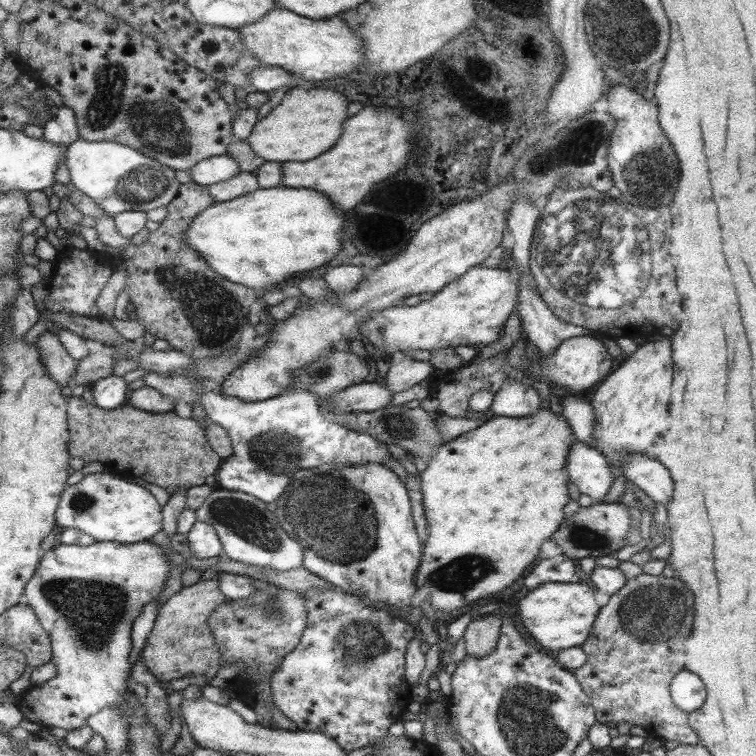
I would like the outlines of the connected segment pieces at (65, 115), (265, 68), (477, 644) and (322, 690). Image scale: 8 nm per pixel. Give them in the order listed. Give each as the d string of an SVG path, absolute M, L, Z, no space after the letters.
M65 106L59 107L54 118L47 121L41 128L43 140L53 144L68 146L79 138L75 113Z
M262 65L249 71L249 85L251 90L257 92L270 94L283 85L289 90L293 86L300 86L300 84L302 85L301 78L297 78L295 74L277 66Z
M479 614L471 617L462 633L465 654L469 656L487 656L493 652L499 638L501 618L497 614Z
M310 588L301 593L304 597L305 608L308 611L307 626L301 635L300 642L291 652L288 652L281 660L278 674L271 678L272 701L275 708L289 721L295 723L298 731L316 731L323 733L324 736L331 737L345 753L352 750L360 749L372 745L388 735L388 728L391 724L401 720L402 715L407 711L407 704L411 703L411 694L409 694L409 686L403 680L403 654L405 648L409 644L409 640L413 638L413 626L409 626L405 620L392 616L385 610L371 608L364 605L356 596L349 595L341 590L317 590Z

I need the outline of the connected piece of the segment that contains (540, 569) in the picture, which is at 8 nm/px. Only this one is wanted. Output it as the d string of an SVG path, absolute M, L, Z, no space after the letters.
M563 556L547 558L525 575L523 586L535 588L541 582L571 583L575 581L573 576L577 576L577 572L577 564L572 559Z

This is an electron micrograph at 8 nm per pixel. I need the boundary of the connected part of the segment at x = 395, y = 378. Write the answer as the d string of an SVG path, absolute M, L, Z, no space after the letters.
M407 356L398 364L391 365L381 382L393 394L407 390L410 386L428 378L433 368L428 362L418 362Z

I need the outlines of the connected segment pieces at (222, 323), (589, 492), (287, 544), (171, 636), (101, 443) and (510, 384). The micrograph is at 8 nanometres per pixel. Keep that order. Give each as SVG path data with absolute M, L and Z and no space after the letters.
M193 181L181 183L179 194L166 204L167 214L157 229L149 233L145 244L121 250L121 263L125 265L127 278L125 291L129 303L133 305L132 314L145 331L155 339L167 340L171 349L193 357L193 360L204 360L211 356L221 355L230 350L231 344L239 340L241 330L247 326L247 310L255 302L255 290L245 285L236 285L225 280L219 273L215 273L196 250L189 249L184 244L184 229L189 221L207 207L213 206L212 194L205 185L195 184Z
M577 441L569 451L569 482L586 494L593 503L603 503L611 482L613 470L604 454L587 443Z
M215 486L205 498L204 504L195 510L195 516L217 532L223 554L235 562L257 568L267 566L282 572L303 564L303 548L285 534L274 512L269 512L265 503L244 492L228 491Z
M217 577L182 587L171 595L159 611L153 628L147 634L145 646L141 649L141 658L145 668L158 681L168 682L185 676L205 676L205 684L217 674L223 664L219 653L212 650L212 637L204 630L204 618L213 614L213 609L225 601L231 601L220 590Z
M82 396L66 398L68 402L69 424L69 456L81 458L87 462L101 462L112 472L129 472L149 482L149 485L159 486L167 495L177 492L177 488L201 486L205 478L215 474L221 463L221 458L212 451L211 445L204 436L204 429L190 418L181 418L173 410L164 413L148 413L141 409L125 406L105 410L83 402Z
M515 380L501 382L501 388L493 395L489 410L493 416L523 418L539 410L541 397L533 386L523 386Z

